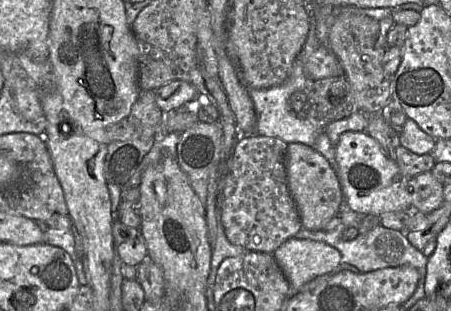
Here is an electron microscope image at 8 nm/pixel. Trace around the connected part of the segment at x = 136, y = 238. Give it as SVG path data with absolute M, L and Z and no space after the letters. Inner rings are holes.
M116 219L112 224L112 235L117 257L123 264L138 267L148 259L148 249L140 228L126 226Z

